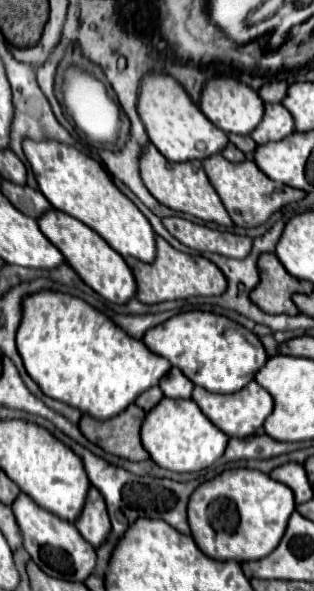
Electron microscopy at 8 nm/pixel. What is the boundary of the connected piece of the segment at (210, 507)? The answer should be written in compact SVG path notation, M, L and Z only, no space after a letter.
M238 468L204 482L188 502L192 538L200 550L214 560L250 562L262 560L280 544L290 514L296 510L294 492L260 470Z

